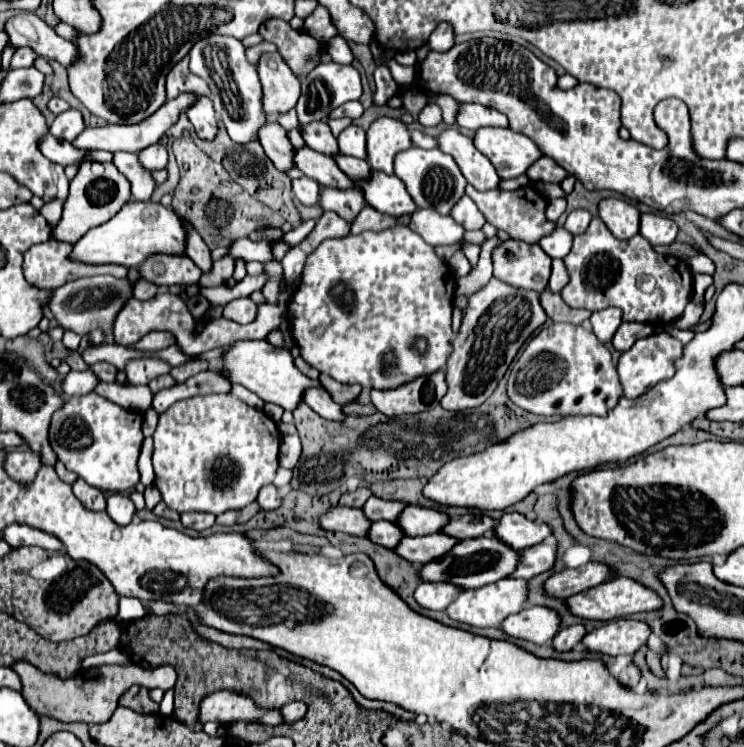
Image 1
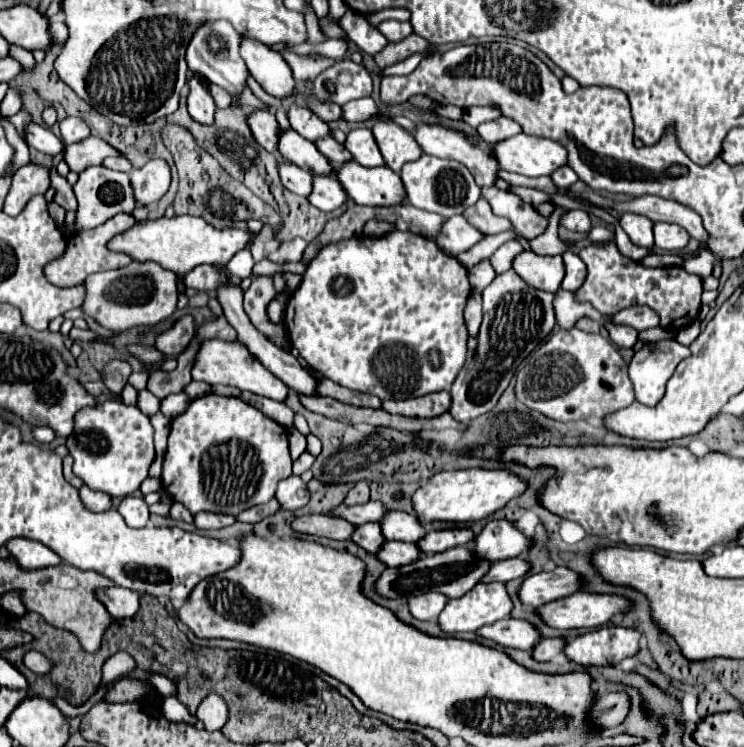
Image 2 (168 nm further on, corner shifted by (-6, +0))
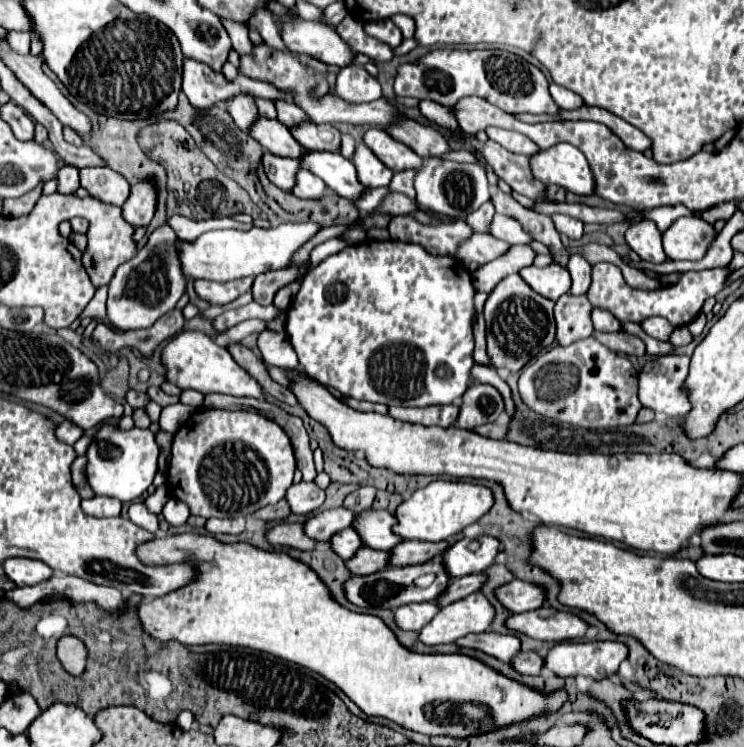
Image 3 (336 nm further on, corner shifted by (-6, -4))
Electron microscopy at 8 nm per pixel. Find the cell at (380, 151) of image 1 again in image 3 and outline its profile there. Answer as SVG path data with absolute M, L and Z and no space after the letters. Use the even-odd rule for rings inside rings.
M371 127L363 135L363 143L375 153L379 161L383 161L391 171L403 171L403 169L419 169L423 165L423 159L409 149L405 143L395 141L387 131L381 127Z

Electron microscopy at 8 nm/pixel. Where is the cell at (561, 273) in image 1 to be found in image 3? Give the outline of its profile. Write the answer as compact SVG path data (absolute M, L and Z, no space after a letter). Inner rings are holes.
M571 255L567 269L569 269L571 279L573 279L573 285L571 285L569 293L585 295L589 285L591 285L591 263L581 255Z

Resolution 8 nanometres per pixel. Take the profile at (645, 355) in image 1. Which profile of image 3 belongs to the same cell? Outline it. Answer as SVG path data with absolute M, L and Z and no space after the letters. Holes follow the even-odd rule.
M661 355L657 361L649 361L639 373L639 401L643 407L663 413L667 417L685 417L691 411L685 379L689 373L689 357L685 355Z

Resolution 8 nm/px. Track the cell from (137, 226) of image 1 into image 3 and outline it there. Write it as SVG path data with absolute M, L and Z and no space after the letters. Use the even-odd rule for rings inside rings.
M305 221L305 223L285 223L279 225L277 229L251 227L249 231L239 231L239 229L209 231L193 243L179 241L181 267L185 277L221 281L221 283L241 277L257 277L265 271L289 267L295 251L301 249L309 239L313 239L319 229L321 229L319 223Z

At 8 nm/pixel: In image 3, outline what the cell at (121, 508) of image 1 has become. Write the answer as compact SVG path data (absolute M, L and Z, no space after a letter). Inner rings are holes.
M133 503L133 505L129 507L129 519L131 519L135 525L147 529L149 533L157 533L157 529L159 529L157 515L149 513L149 509L147 509L143 503Z

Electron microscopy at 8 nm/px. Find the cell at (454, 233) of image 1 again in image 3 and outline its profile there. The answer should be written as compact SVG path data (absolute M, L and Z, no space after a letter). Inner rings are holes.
M473 233L471 239L467 239L465 243L461 243L459 251L457 251L457 259L461 263L469 263L469 261L477 261L479 265L489 263L501 255L505 255L509 251L509 243L495 239L493 235L485 235L485 233Z

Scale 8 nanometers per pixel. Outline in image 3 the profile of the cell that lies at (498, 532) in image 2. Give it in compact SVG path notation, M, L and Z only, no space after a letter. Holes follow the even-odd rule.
M481 535L477 539L461 539L447 547L441 557L445 563L445 571L449 577L465 577L465 575L479 575L489 569L499 553L499 541L495 537Z

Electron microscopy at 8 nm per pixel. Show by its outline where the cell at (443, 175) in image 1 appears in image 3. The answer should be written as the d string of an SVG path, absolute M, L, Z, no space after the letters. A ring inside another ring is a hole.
M437 157L427 159L425 165L417 171L415 191L417 191L417 201L423 207L435 213L459 217L459 219L465 219L469 213L473 213L485 201L491 199L487 173L479 163L455 163L455 161L443 161Z

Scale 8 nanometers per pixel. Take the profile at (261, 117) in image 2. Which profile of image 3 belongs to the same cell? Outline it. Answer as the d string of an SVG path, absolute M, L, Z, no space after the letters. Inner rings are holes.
M233 95L229 99L225 99L225 107L229 111L229 115L233 117L233 121L237 123L237 127L241 131L249 131L251 123L257 117L257 105L255 105L255 97L253 95Z

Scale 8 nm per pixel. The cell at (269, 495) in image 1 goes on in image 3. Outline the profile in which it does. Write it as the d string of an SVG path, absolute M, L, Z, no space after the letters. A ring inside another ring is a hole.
M301 481L301 483L289 487L287 501L289 501L293 513L307 515L311 511L317 511L325 503L325 491L319 489L315 483Z

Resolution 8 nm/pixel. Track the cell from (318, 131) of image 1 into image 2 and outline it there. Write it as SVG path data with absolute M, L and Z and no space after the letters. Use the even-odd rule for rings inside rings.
M291 105L291 109L287 111L287 117L289 117L289 123L291 127L301 135L305 137L307 141L317 141L317 139L323 139L325 135L331 133L329 125L319 119L317 115L313 115L313 111L309 111L309 107L295 107Z

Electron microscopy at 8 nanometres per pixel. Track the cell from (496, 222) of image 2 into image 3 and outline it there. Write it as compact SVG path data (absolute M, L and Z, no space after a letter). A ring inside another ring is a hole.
M495 215L491 223L491 235L497 239L503 239L513 245L529 245L533 237L521 227L517 219L511 219L507 215Z

